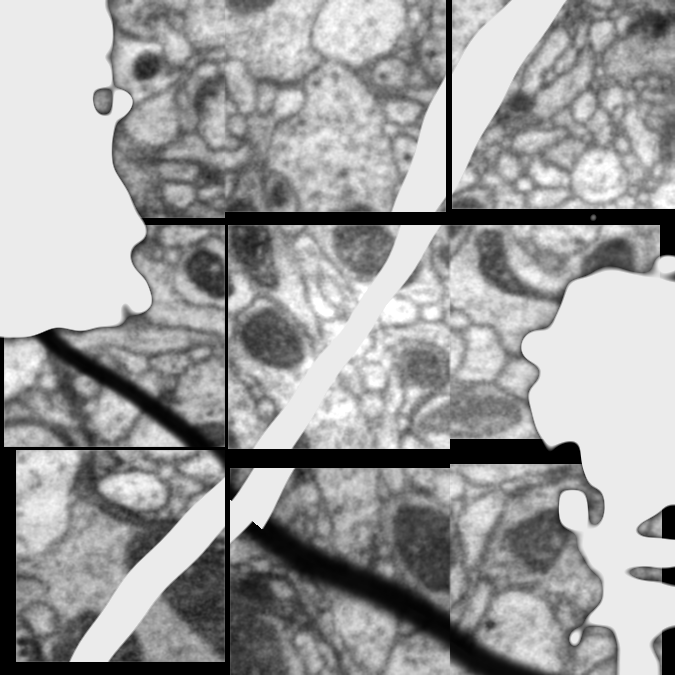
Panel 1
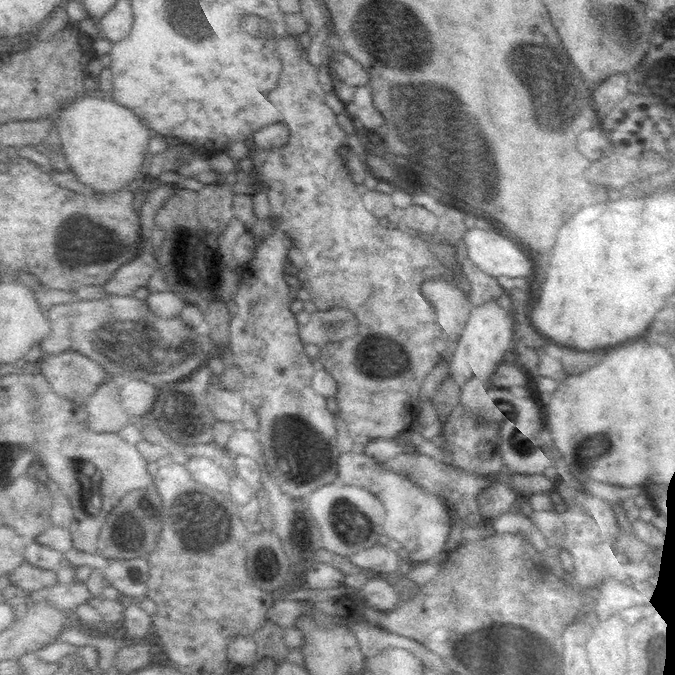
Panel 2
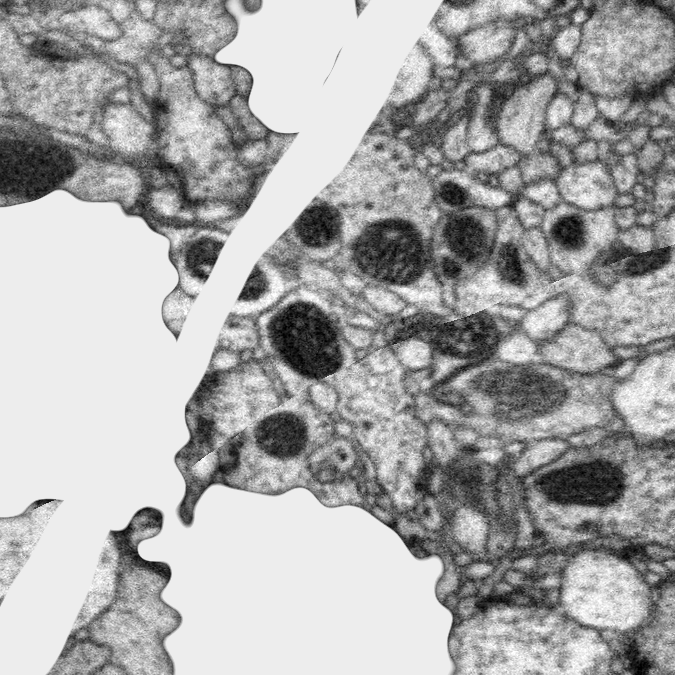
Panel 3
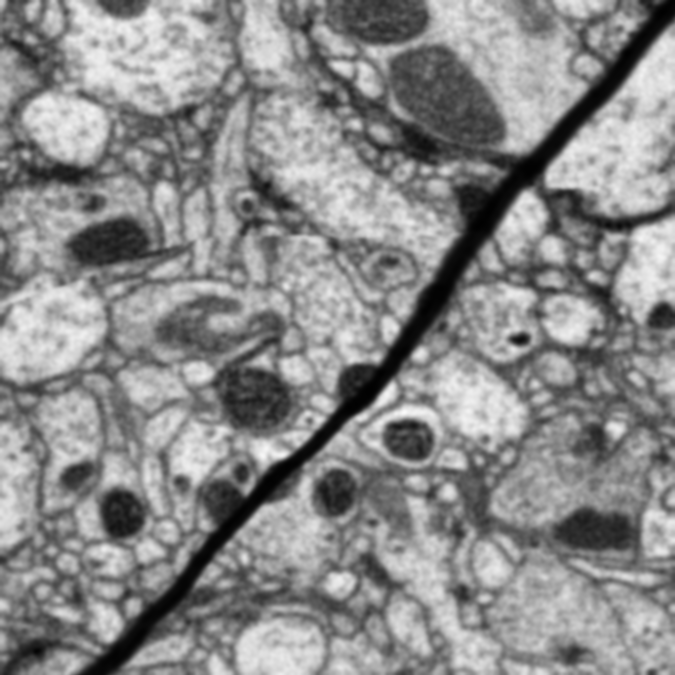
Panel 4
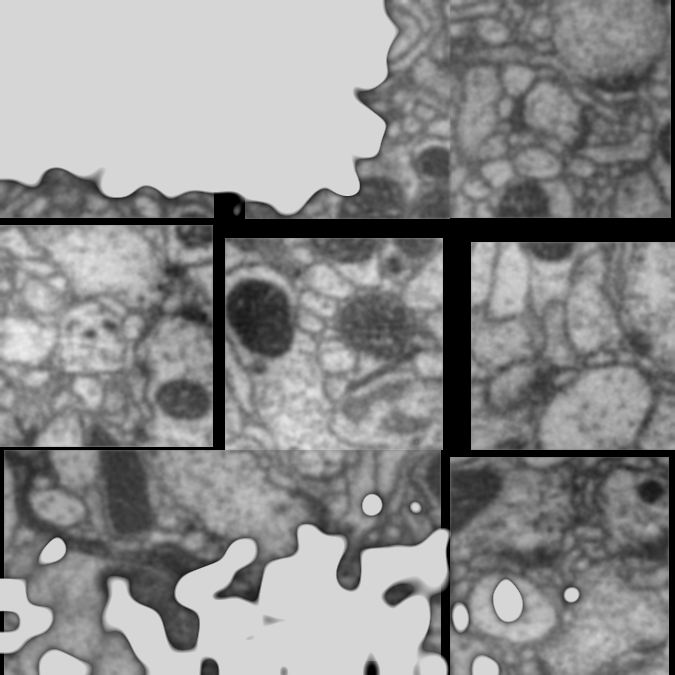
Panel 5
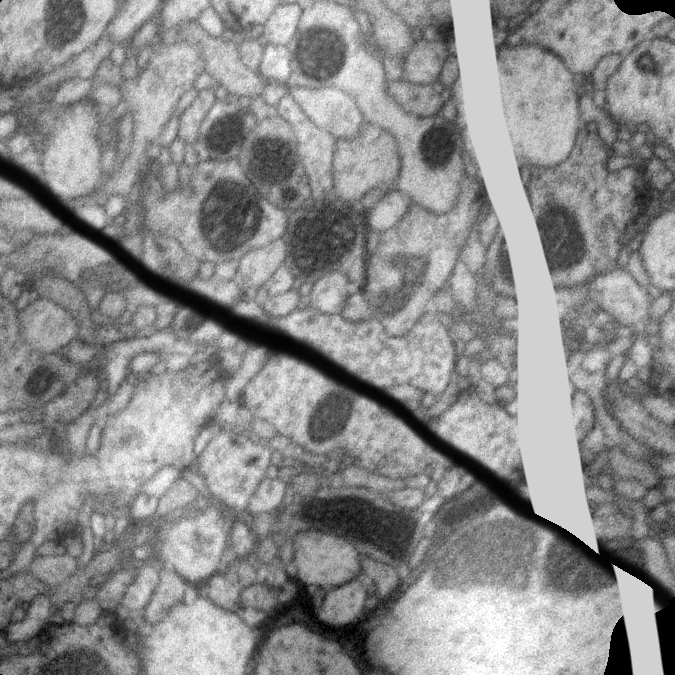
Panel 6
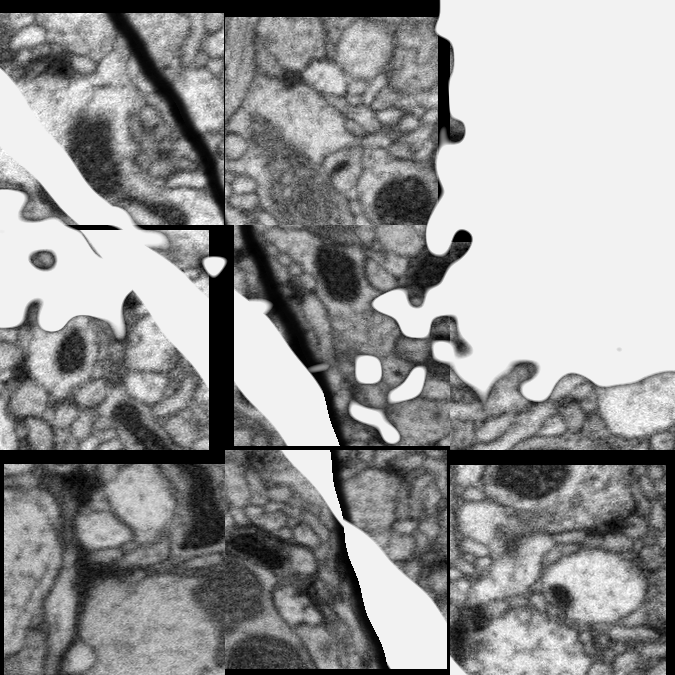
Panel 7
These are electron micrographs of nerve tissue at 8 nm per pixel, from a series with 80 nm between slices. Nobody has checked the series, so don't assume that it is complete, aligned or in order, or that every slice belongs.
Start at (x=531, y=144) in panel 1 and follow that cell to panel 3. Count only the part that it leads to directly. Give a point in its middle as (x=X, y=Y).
(x=500, y=158)

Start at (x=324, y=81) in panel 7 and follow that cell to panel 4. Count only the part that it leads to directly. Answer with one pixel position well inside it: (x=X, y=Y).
(x=339, y=584)

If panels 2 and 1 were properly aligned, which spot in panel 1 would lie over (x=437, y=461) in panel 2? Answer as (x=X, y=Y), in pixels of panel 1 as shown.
(x=137, y=349)

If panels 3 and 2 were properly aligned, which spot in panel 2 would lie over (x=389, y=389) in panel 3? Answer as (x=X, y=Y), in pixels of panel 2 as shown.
(x=258, y=372)

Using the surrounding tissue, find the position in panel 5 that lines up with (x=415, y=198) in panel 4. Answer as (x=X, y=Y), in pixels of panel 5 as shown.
(x=190, y=513)

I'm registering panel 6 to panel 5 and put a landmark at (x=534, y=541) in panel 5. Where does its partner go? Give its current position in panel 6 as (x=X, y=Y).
(x=625, y=188)

